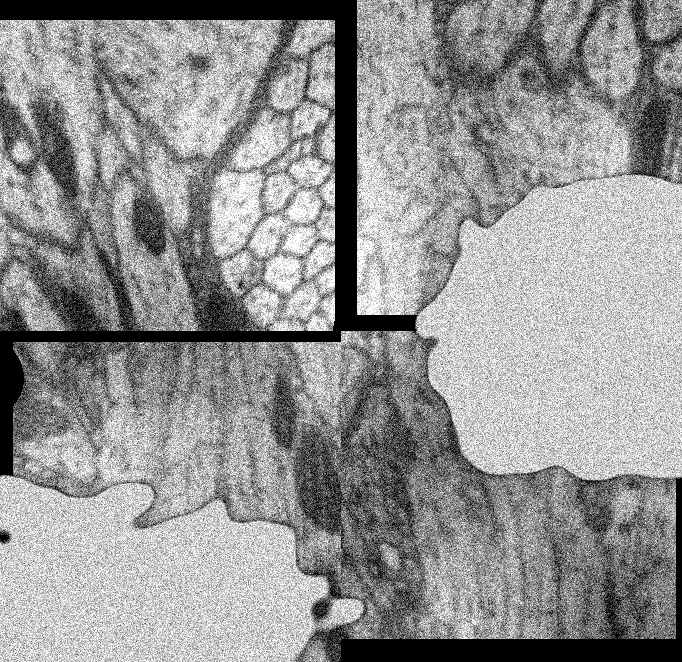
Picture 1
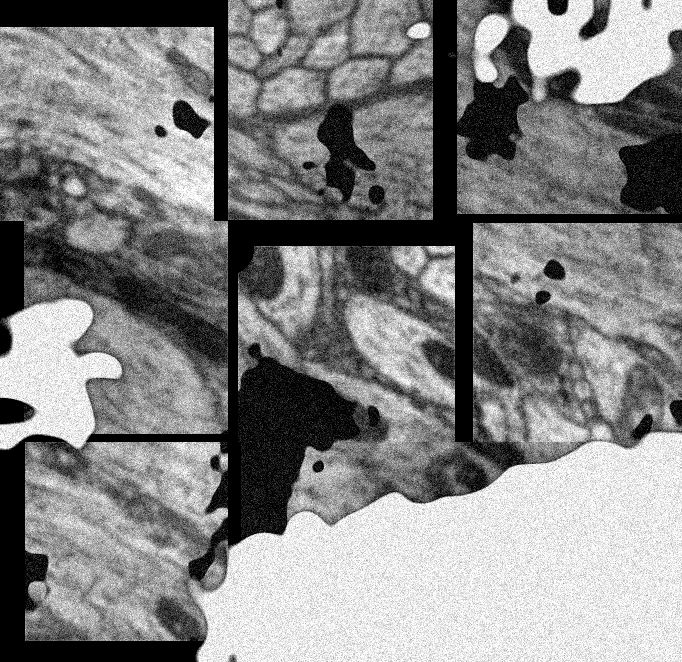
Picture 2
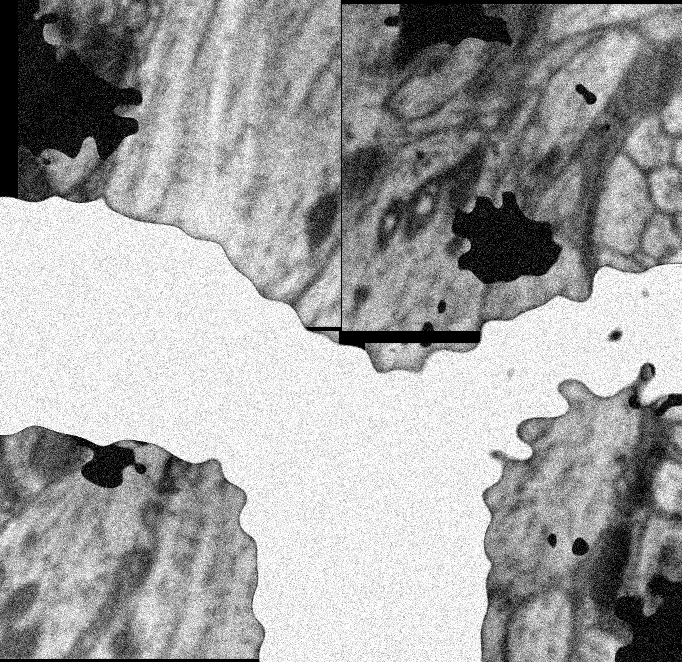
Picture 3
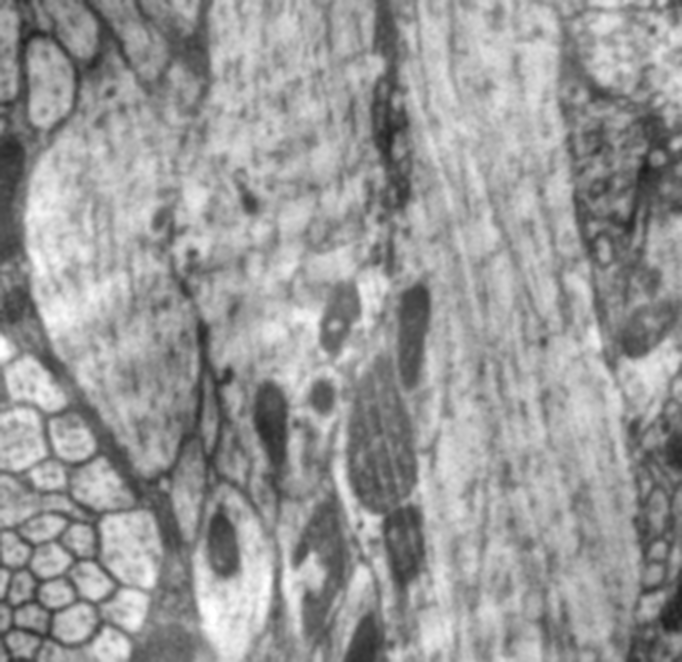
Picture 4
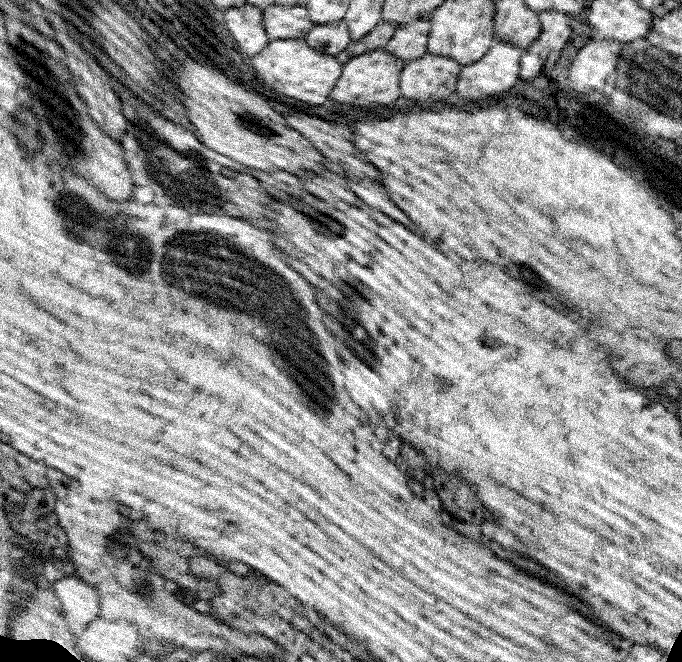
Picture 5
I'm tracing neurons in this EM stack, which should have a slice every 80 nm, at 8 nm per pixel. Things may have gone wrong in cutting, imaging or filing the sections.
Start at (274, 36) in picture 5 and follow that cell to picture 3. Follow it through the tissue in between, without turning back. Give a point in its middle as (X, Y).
(665, 185)

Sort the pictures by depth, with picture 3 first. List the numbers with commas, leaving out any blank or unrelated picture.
3, 1, 2, 4, 5

